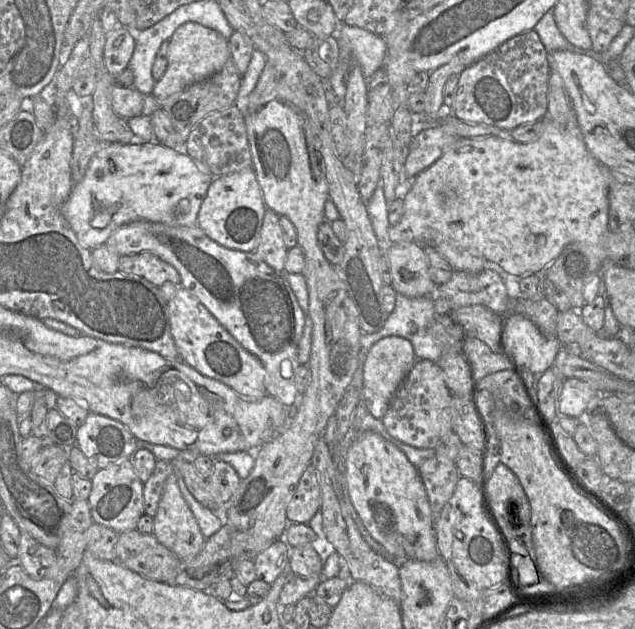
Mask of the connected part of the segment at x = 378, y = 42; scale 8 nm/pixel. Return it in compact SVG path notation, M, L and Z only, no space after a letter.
M343 23L339 24L332 35L338 42L339 63L335 72L330 76L329 82L342 106L348 70L356 64L361 68L364 77L369 79L382 67L386 56L386 44L381 36Z

